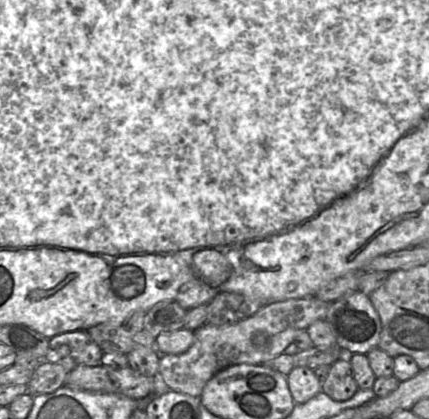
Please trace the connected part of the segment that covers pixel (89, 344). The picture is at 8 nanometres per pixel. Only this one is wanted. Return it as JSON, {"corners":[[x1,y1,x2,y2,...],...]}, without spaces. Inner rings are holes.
{"corners":[[76,330,50,338,45,361,57,362,66,370,72,371,79,365,102,365,102,354,102,349,86,330]]}

